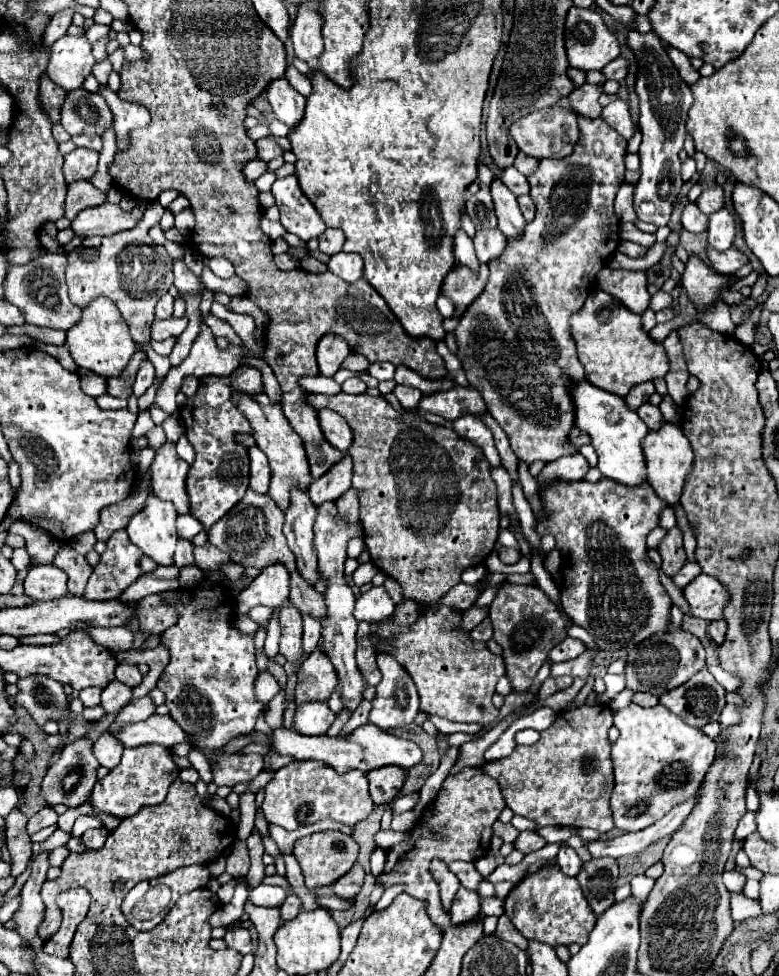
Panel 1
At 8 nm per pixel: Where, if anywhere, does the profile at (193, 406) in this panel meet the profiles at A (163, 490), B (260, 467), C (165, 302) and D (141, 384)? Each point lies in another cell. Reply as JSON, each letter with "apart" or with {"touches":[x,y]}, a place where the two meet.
{"A":{"touches":[185,489]},"B":{"touches":[249,467]},"C":"apart","D":"apart"}

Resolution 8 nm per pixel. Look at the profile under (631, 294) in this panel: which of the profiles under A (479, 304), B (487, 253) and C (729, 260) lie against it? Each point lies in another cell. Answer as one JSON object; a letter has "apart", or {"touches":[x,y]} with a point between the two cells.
{"A":{"touches":[596,276]},"B":"apart","C":"apart"}

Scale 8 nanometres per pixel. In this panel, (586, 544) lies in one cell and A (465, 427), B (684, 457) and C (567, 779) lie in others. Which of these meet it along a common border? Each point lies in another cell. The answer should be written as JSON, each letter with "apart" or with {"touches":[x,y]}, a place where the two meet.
{"A":"apart","B":{"touches":[657,493]},"C":"apart"}

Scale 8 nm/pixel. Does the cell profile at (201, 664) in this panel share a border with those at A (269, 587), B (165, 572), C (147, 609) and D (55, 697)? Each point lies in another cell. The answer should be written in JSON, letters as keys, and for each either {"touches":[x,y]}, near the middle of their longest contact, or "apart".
{"A":{"touches":[234,605]},"B":{"touches":[169,589]},"C":{"touches":[173,609]},"D":"apart"}

